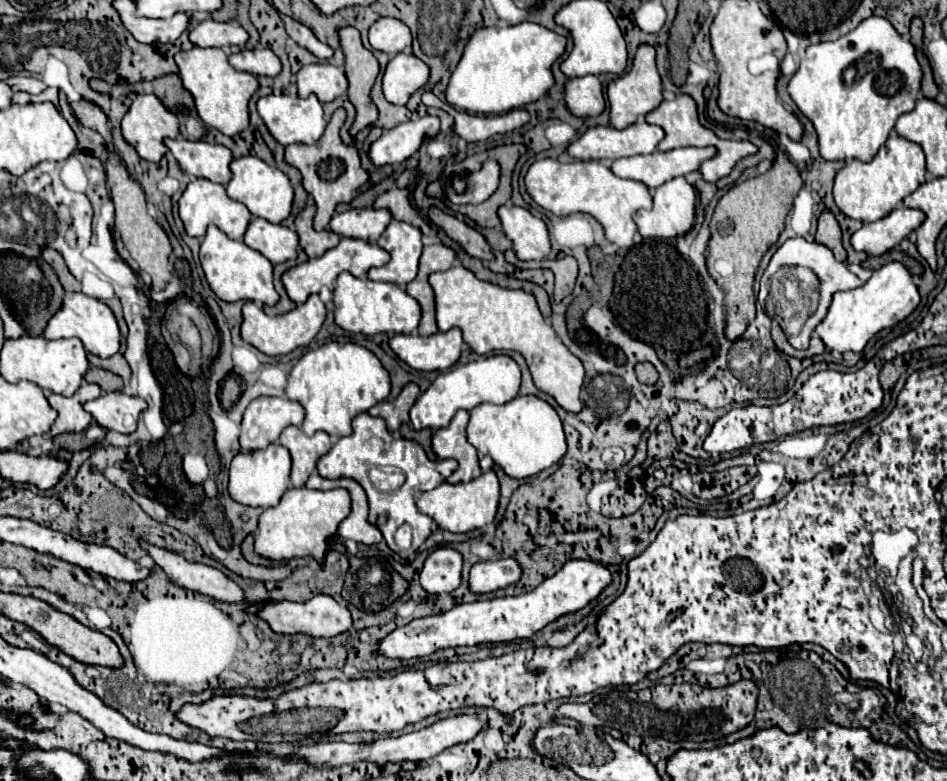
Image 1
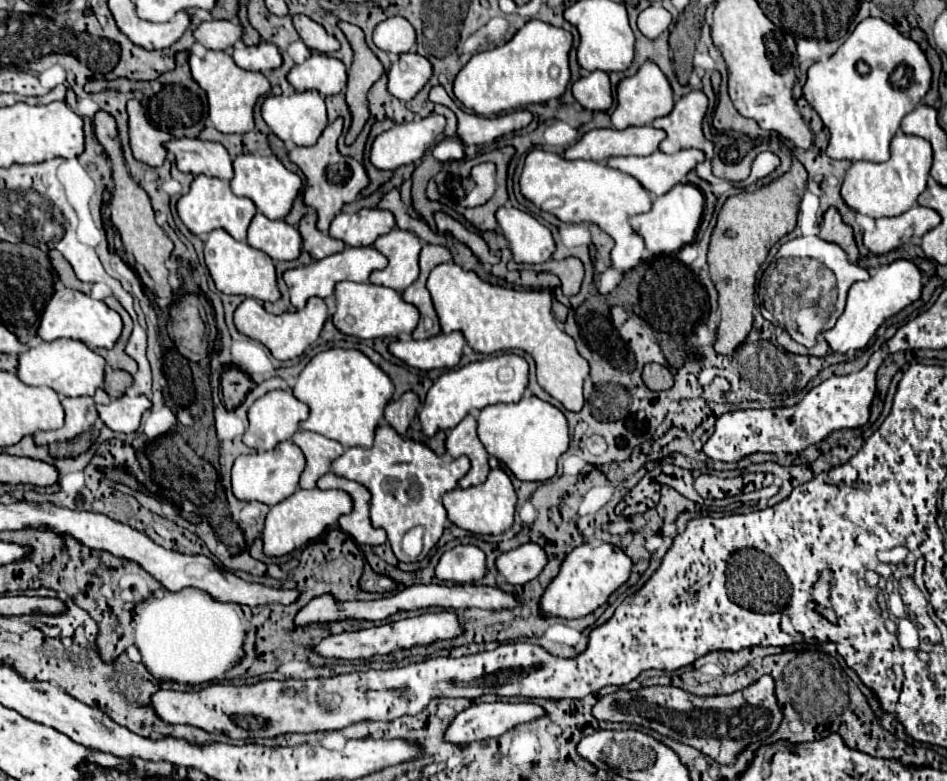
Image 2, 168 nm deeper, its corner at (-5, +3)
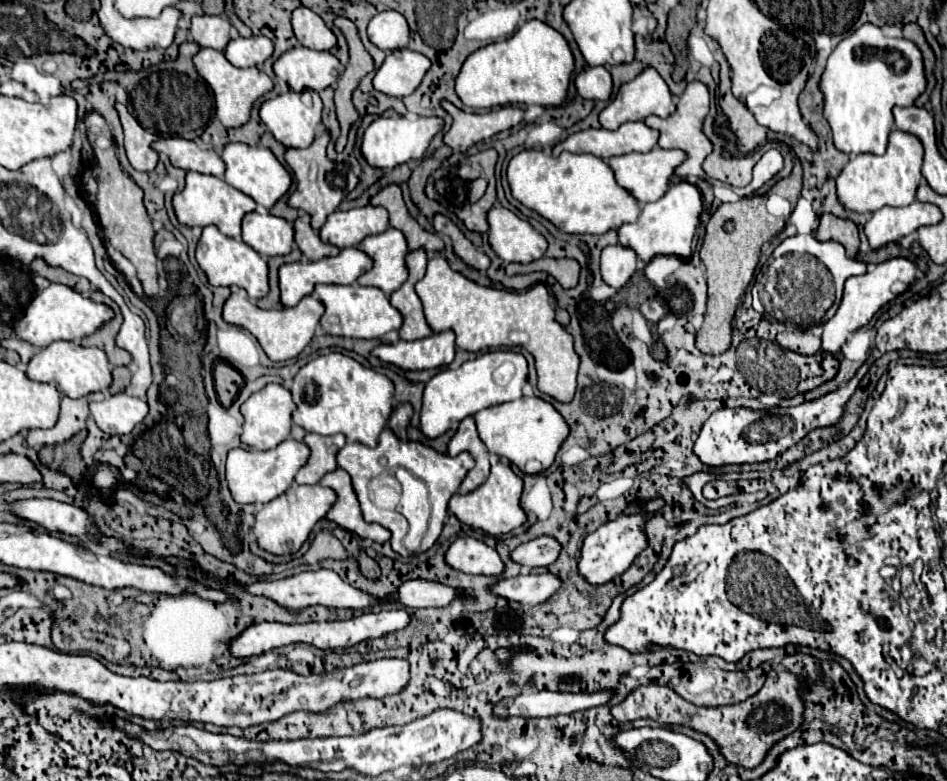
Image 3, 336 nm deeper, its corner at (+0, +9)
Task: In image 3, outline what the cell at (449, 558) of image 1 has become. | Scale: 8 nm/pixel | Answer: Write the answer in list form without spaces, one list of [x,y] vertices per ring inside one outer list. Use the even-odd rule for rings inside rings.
[[[460,537],[446,553],[446,563],[472,575],[502,575],[504,563],[496,549],[474,537]]]

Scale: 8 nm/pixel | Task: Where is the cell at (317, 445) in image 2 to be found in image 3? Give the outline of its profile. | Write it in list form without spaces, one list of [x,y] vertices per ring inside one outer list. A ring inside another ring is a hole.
[[[306,433],[304,443],[310,447],[312,453],[310,453],[308,463],[298,471],[296,483],[312,485],[312,483],[318,483],[324,477],[324,473],[330,473],[338,467],[336,465],[336,453],[338,453],[338,449],[342,449],[346,445],[346,439],[340,433],[330,435],[330,437]]]

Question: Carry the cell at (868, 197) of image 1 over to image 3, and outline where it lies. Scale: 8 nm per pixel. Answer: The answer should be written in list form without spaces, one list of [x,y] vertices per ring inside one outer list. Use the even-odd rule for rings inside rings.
[[[892,131],[888,151],[884,155],[856,155],[848,161],[842,173],[836,179],[838,185],[838,201],[844,209],[856,213],[872,213],[884,205],[904,207],[916,201],[916,189],[922,181],[922,143],[912,133]]]

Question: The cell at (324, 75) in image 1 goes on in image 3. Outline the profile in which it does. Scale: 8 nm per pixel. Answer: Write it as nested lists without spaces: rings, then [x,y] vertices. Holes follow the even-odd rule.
[[[302,45],[288,49],[274,61],[276,77],[284,79],[296,93],[304,89],[322,91],[336,83],[342,71],[340,61],[328,51],[312,51]]]

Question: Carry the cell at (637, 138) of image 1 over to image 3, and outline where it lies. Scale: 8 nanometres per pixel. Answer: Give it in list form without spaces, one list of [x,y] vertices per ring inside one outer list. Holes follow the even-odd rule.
[[[630,121],[620,125],[616,131],[608,129],[584,129],[570,135],[566,141],[560,141],[552,149],[552,157],[558,157],[562,151],[570,153],[592,153],[600,159],[610,159],[614,155],[626,153],[646,153],[658,143],[658,131],[644,125],[644,121]]]

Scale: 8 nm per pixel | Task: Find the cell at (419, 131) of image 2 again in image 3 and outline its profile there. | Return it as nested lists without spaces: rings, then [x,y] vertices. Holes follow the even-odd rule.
[[[378,117],[370,127],[364,131],[362,137],[362,155],[368,161],[368,165],[378,169],[394,169],[396,165],[402,165],[412,159],[422,159],[432,137],[442,131],[444,121],[440,117]]]

